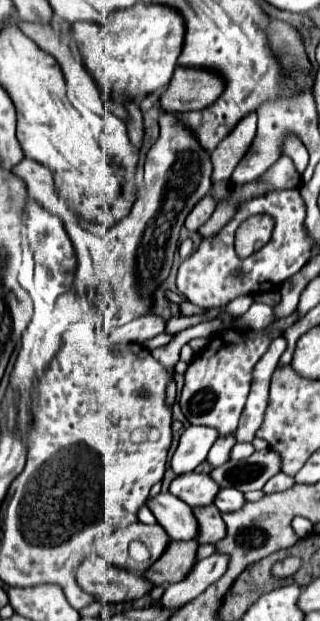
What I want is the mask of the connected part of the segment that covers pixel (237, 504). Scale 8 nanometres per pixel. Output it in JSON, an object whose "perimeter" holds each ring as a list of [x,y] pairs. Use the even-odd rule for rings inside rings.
{"perimeter":[[[223,488],[215,500],[215,506],[221,512],[237,512],[239,508],[245,506],[245,494],[239,492],[237,488]]]}

